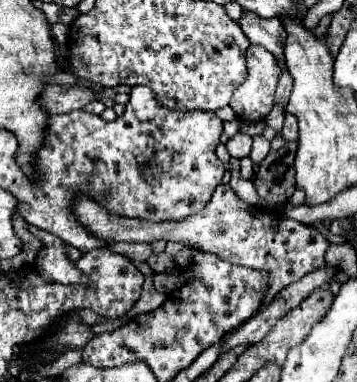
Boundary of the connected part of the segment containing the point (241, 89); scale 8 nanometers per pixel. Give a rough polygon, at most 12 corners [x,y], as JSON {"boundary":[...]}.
{"boundary":[[262,46],[246,52],[248,80],[232,110],[260,122],[274,106],[276,58]]}

